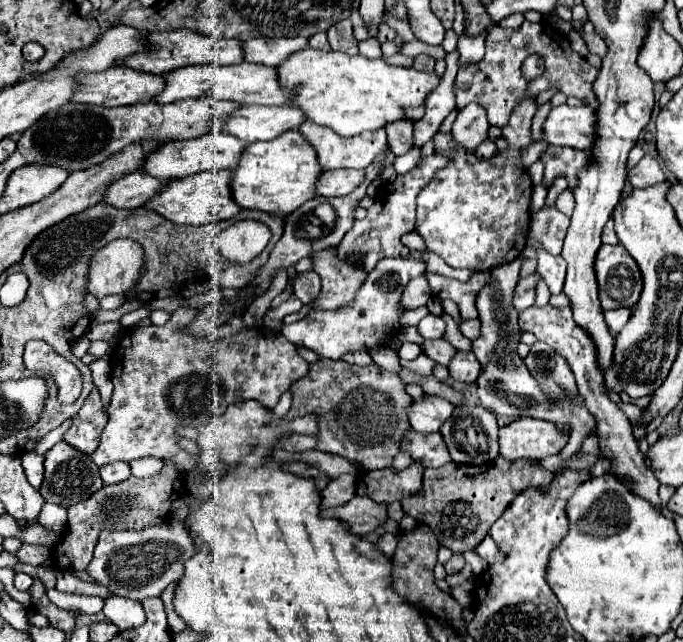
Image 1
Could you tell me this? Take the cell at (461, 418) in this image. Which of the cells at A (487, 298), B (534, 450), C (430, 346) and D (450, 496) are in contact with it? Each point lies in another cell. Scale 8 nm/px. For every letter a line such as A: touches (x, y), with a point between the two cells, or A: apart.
A: touches (488, 409)
B: touches (498, 441)
C: apart
D: touches (475, 464)

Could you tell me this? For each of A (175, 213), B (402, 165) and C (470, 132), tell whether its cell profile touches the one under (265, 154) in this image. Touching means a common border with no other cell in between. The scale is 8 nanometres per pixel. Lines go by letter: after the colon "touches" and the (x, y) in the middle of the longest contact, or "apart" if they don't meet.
A: touches (231, 192)
B: apart
C: apart

